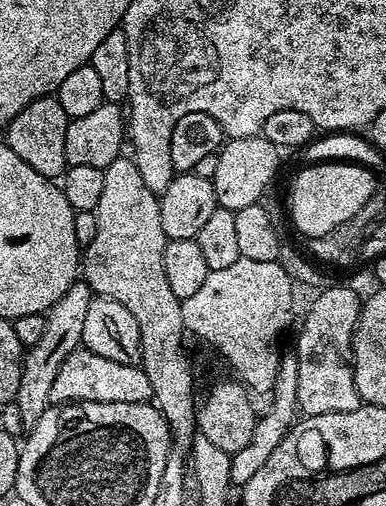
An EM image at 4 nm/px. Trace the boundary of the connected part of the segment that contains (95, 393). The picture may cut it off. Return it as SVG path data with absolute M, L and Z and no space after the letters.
M79 348L73 350L60 364L60 372L56 372L56 380L52 380L51 403L69 404L71 402L111 402L112 404L132 404L133 402L150 402L153 399L152 384L148 384L148 376L141 365L119 364L117 360L108 360L105 356L96 356L96 352Z

